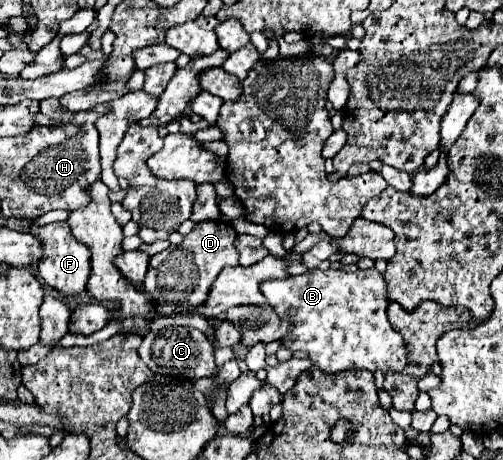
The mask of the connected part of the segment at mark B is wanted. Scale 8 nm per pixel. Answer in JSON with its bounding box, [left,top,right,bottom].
[262,270,408,374]

